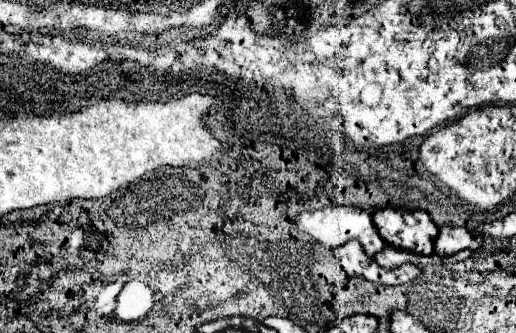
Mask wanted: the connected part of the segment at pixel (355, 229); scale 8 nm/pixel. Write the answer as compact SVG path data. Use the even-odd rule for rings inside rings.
M330 205L330 207L322 207L316 211L304 211L294 219L294 225L308 233L314 241L330 247L330 249L338 249L340 245L344 245L350 239L360 239L366 255L374 257L378 251L382 251L384 243L382 237L378 235L378 229L372 223L372 215L360 207L352 207L352 205Z

